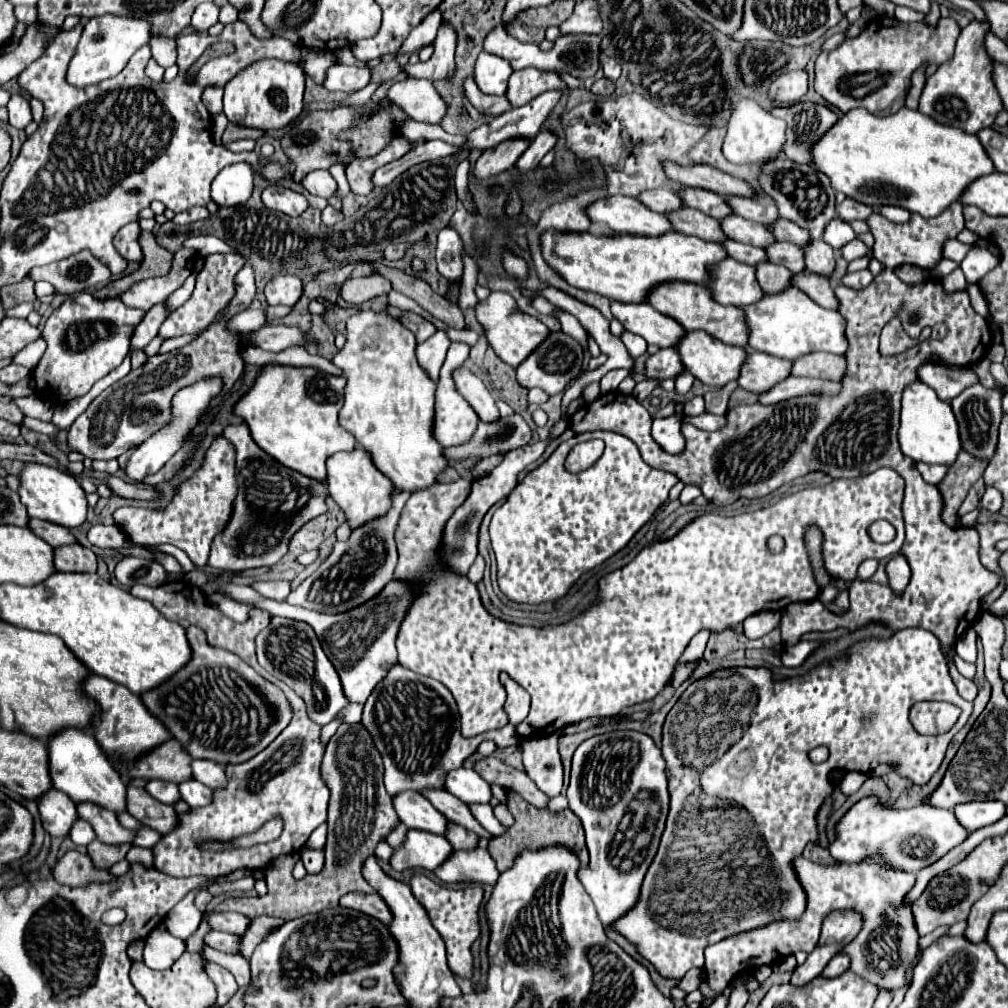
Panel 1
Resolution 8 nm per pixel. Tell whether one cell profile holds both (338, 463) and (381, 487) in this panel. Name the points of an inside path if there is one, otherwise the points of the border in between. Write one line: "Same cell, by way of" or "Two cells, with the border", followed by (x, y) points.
Same cell, by way of (359, 482)

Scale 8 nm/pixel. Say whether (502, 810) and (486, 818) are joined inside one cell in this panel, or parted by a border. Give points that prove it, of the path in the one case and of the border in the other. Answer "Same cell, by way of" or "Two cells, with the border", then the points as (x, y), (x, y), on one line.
Two cells, with the border (493, 805), (493, 812), (496, 816), (496, 819), (498, 819), (498, 821), (501, 821), (506, 827), (509, 828)

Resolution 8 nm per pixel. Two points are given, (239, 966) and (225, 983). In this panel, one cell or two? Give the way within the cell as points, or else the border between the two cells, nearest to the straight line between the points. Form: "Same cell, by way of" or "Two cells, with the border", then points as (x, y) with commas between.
Two cells, with the border (210, 963), (221, 965), (224, 969), (230, 971), (230, 973), (234, 975), (236, 983), (238, 984), (239, 988)

